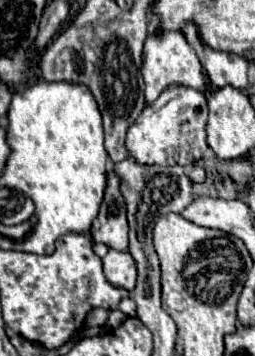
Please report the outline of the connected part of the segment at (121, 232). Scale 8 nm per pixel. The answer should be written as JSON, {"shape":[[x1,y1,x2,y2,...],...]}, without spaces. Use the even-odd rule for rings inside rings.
{"shape":[[108,170,106,192,100,204,100,230,98,240,114,250,128,250,128,222,126,222,126,202,120,194,120,178,114,170]]}

